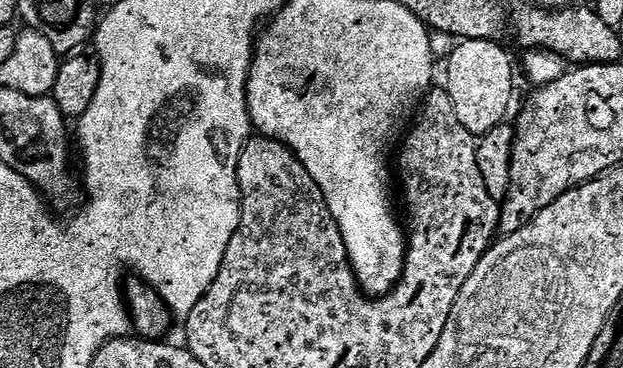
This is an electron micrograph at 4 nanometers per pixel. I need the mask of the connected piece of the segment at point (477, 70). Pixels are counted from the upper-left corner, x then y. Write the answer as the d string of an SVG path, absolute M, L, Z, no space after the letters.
M485 39L460 41L445 58L445 88L453 100L453 108L457 108L461 124L465 124L465 128L476 136L504 125L506 118L503 117L511 106L511 93L515 90L515 70L511 67L511 58L498 44L498 41Z

